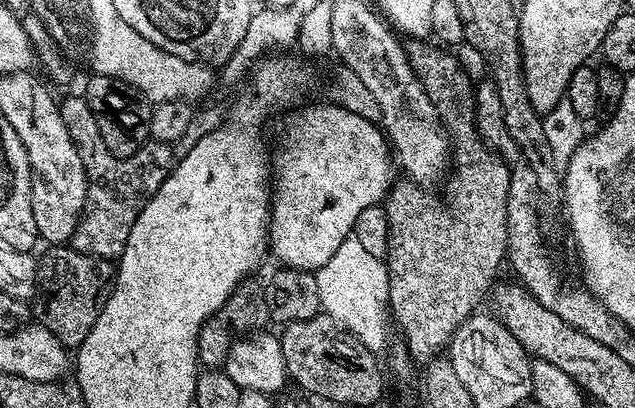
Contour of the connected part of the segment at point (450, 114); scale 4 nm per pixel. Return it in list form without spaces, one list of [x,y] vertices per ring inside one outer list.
[[[414,40],[406,46],[410,67],[414,70],[418,83],[428,92],[432,104],[442,118],[447,135],[452,143],[452,170],[454,175],[446,182],[446,202],[425,194],[419,183],[409,180],[395,181],[384,199],[388,216],[388,252],[385,256],[388,272],[388,314],[398,325],[400,333],[406,337],[405,353],[415,362],[425,364],[439,357],[458,327],[475,313],[481,298],[487,297],[494,276],[504,266],[507,257],[506,245],[506,205],[508,204],[511,167],[494,153],[478,136],[478,124],[474,120],[474,90],[470,78],[462,71],[462,66],[453,58],[449,49],[426,40]]]

